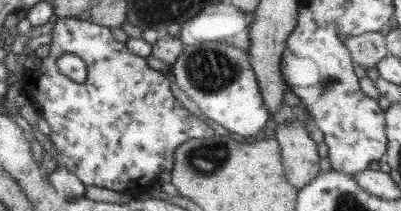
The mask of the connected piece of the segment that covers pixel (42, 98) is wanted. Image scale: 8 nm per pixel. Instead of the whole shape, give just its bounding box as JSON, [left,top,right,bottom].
[25,17,218,193]

